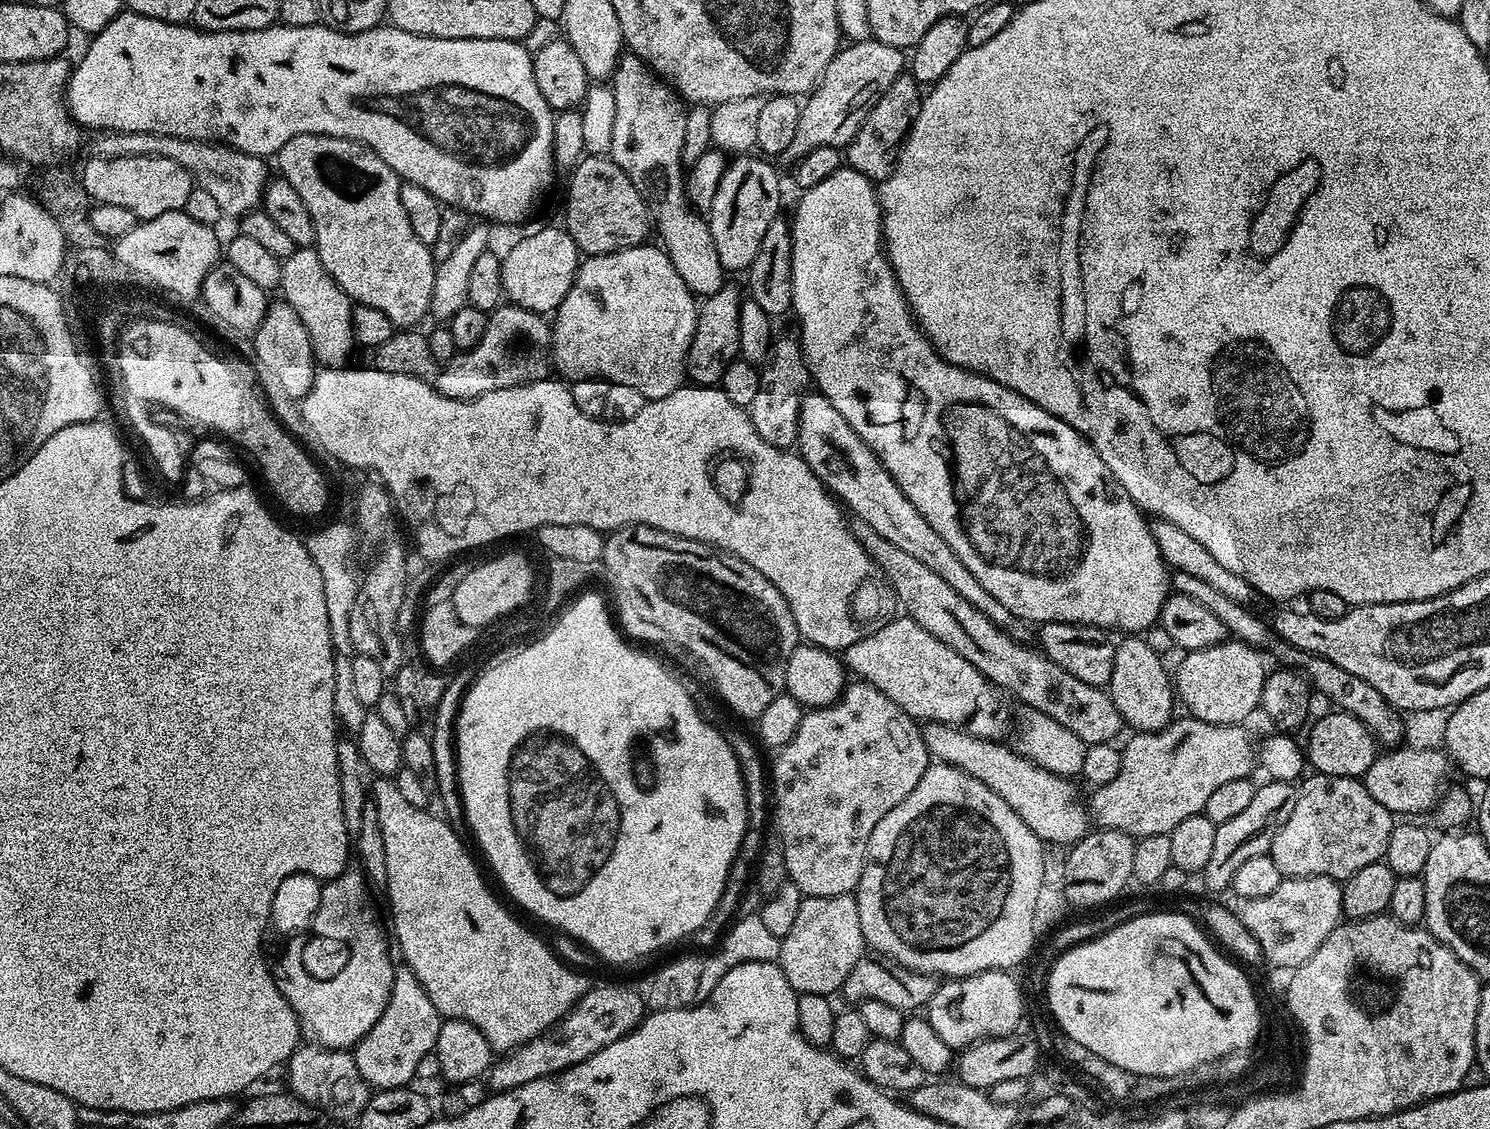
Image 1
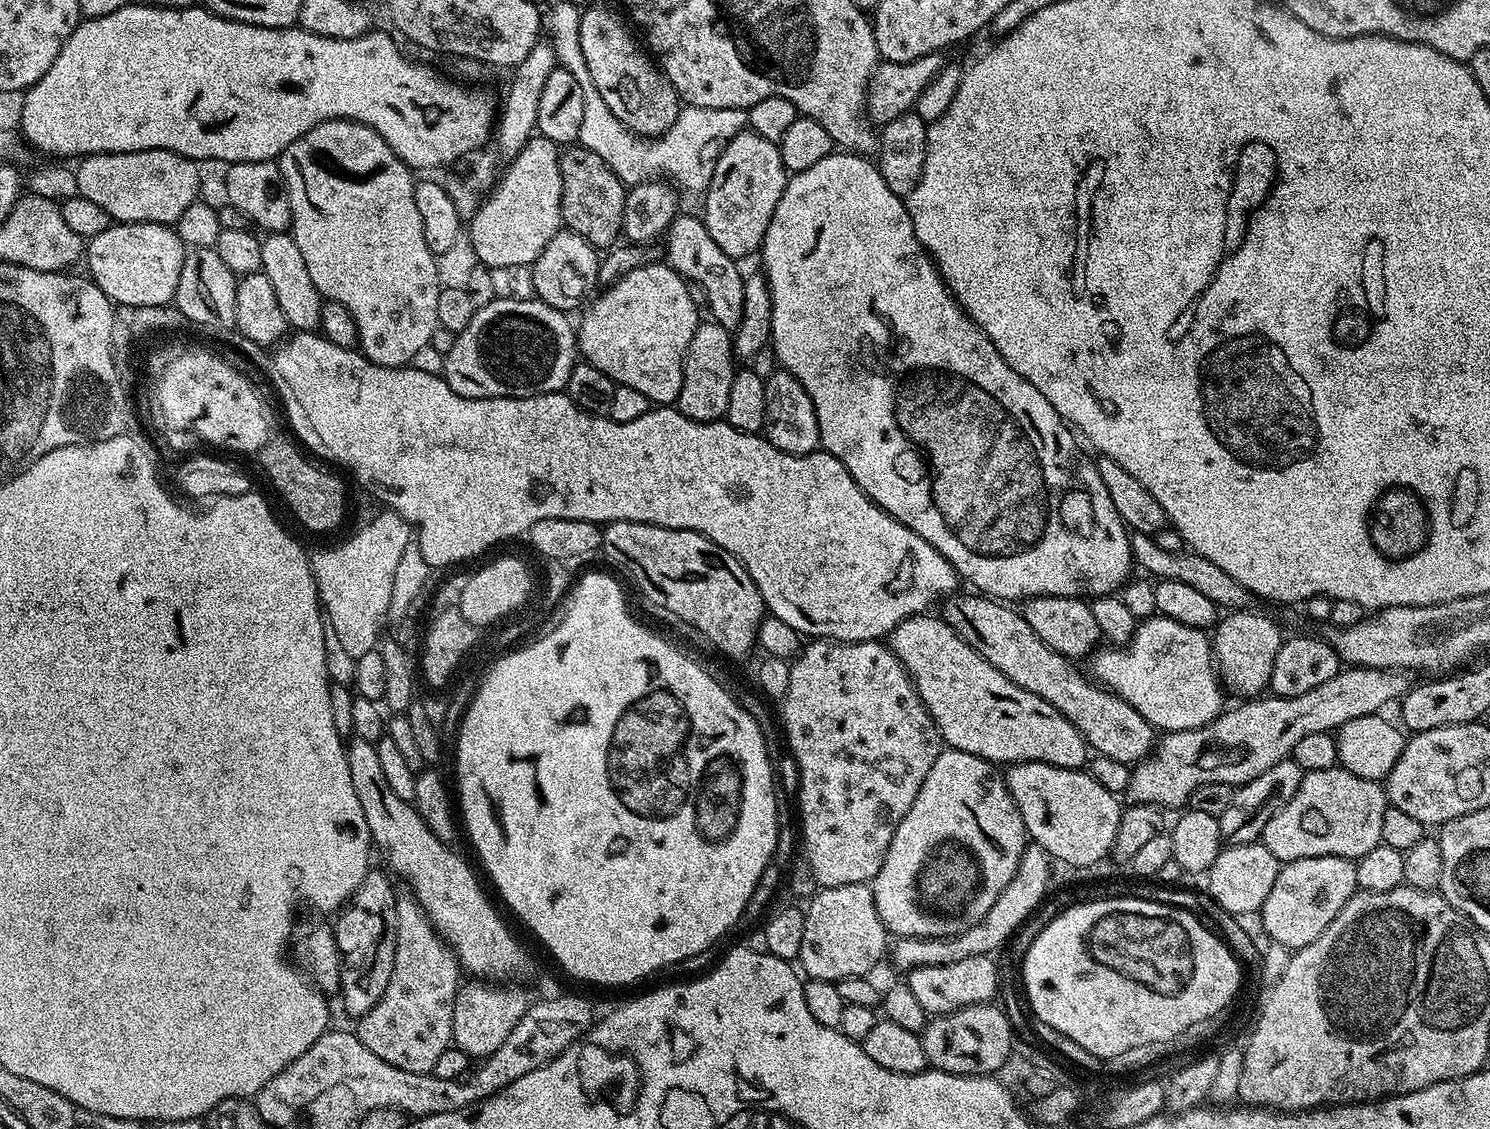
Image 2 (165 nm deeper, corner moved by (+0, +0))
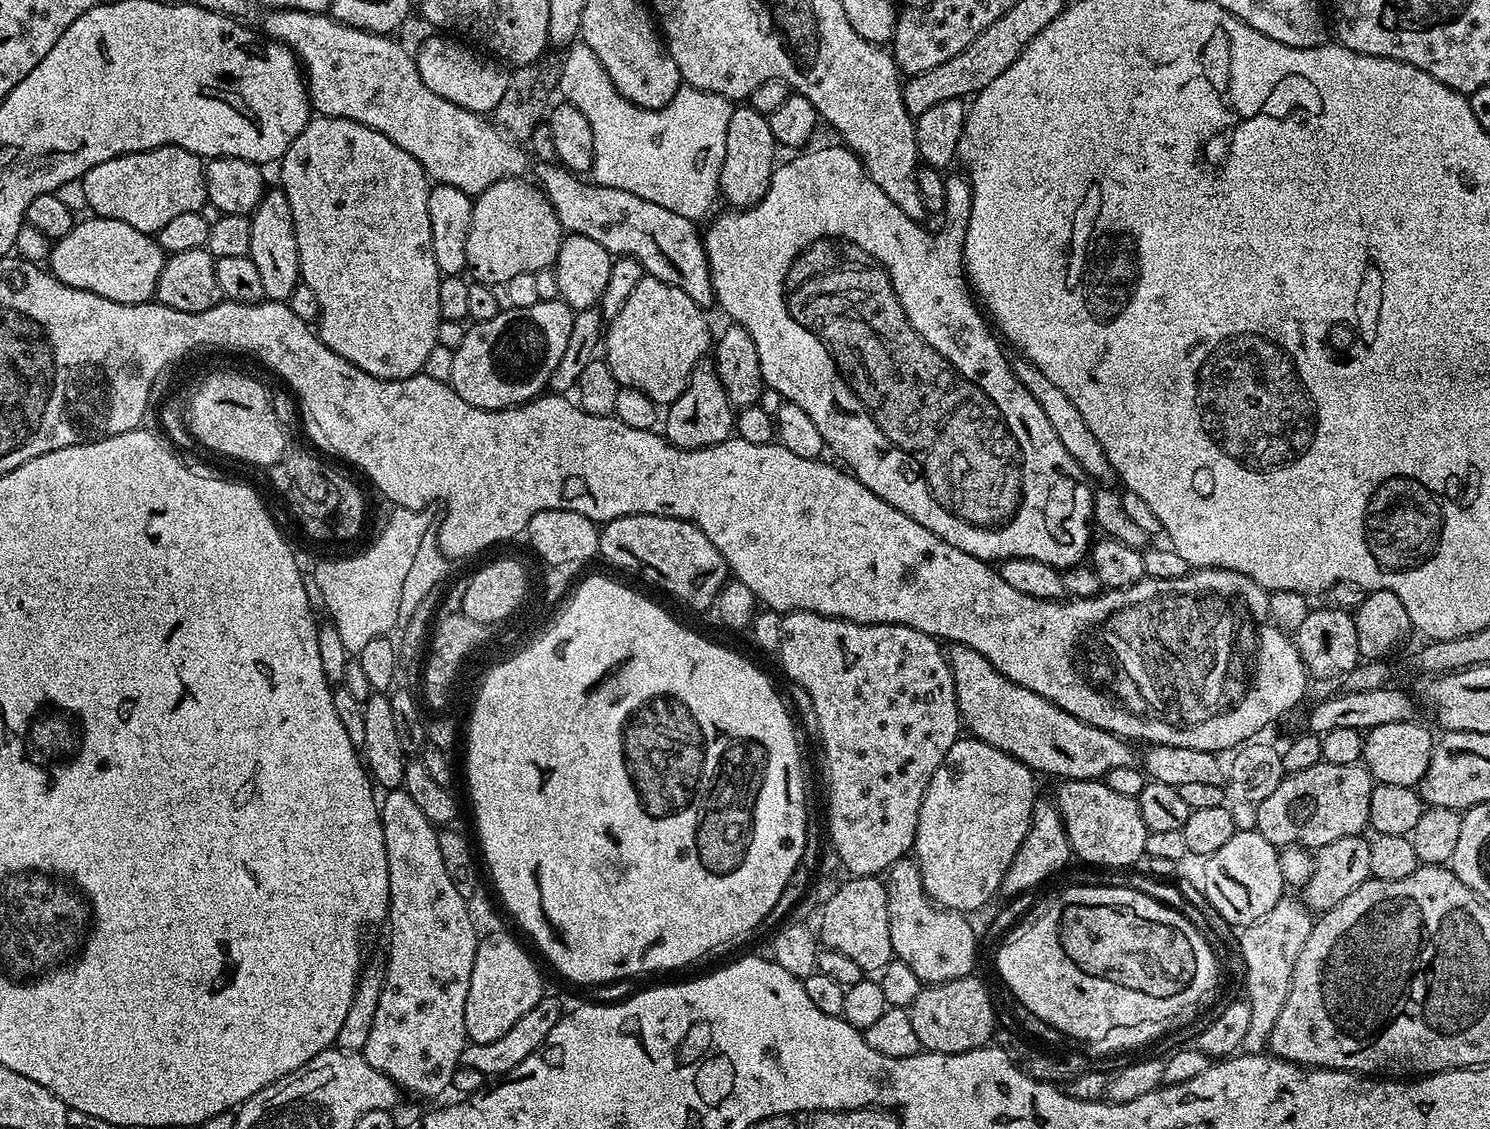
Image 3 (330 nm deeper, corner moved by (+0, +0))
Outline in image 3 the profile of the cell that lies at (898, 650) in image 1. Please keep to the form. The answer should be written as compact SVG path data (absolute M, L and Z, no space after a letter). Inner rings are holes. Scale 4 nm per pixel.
M952 644L946 652L948 665L954 678L956 705L965 729L968 728L975 739L986 742L1006 754L1010 754L1018 762L1032 769L1033 773L1045 772L1048 776L1060 776L1064 780L1098 780L1117 766L1133 766L1138 756L1132 753L1133 745L1123 736L1115 736L1113 732L1102 730L1098 726L1090 726L1074 714L1054 706L1042 694L1034 694L1034 690L1026 690L1014 682L1010 682L982 654L965 644Z

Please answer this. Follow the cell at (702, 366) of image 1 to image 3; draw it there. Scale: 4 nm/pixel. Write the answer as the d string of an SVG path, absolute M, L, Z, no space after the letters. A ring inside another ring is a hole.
M701 362L696 369L688 375L686 390L672 404L667 405L662 416L662 435L674 446L679 448L705 448L720 444L723 440L729 439L734 432L734 409L730 398L726 398L726 390L722 388L722 382L718 378L715 367L711 363Z

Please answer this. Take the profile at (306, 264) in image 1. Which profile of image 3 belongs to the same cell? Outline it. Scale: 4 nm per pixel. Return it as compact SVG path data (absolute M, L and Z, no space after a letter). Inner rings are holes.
M269 187L258 206L250 214L250 250L248 257L258 266L262 277L262 290L269 300L287 302L294 294L294 286L302 283L300 259L298 258L298 238L294 230L294 214L283 188Z

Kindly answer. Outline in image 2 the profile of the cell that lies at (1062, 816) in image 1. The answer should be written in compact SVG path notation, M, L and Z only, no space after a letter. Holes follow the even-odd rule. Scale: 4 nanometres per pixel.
M1022 762L1021 764L1009 764L1006 771L1003 773L1004 785L1010 790L1010 794L1014 798L1014 802L1018 806L1018 814L1022 814L1022 822L1024 823L1024 831L1027 839L1033 844L1037 844L1042 850L1046 850L1049 857L1053 861L1068 863L1076 868L1091 869L1094 864L1098 863L1104 855L1108 856L1113 851L1115 846L1115 836L1119 832L1119 820L1122 811L1122 804L1119 804L1117 793L1105 790L1098 782L1094 782L1094 778L1087 770L1079 768L1063 768L1062 766L1054 766L1046 762Z

